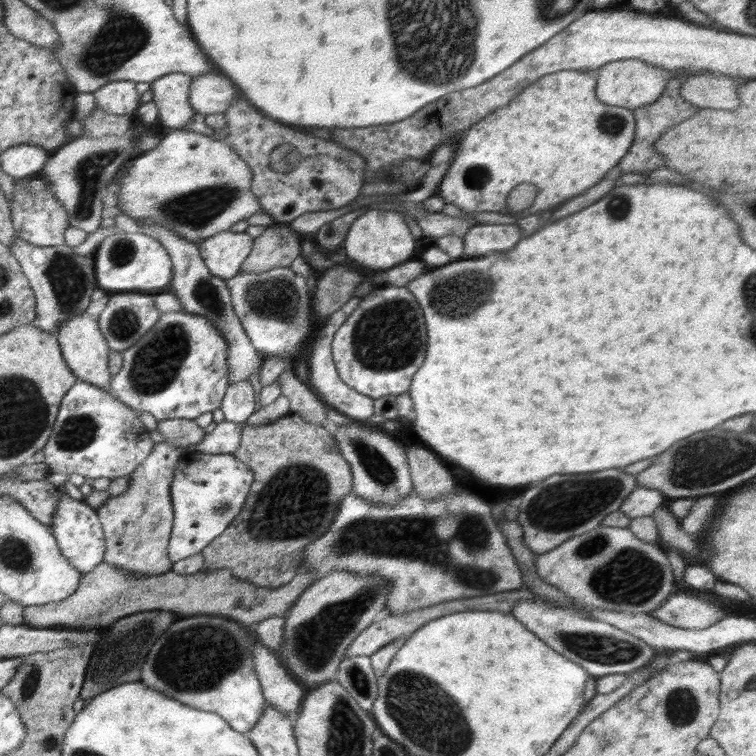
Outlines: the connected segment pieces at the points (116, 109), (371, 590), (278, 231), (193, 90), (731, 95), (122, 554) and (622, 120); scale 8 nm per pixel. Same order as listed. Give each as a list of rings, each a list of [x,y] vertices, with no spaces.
[[[116,80],[92,92],[97,106],[108,114],[134,115],[141,105],[135,83],[130,80]]]
[[[334,570],[302,592],[284,615],[284,644],[282,650],[277,653],[289,674],[308,686],[318,686],[334,678],[348,646],[362,630],[376,623],[382,616],[386,596],[392,588],[393,586],[388,586],[387,580],[380,575],[372,577],[352,571]]]
[[[272,224],[253,239],[252,250],[239,272],[262,274],[272,268],[290,267],[293,260],[304,254],[305,241],[289,224]]]
[[[202,73],[192,78],[188,102],[196,113],[208,116],[224,113],[234,99],[240,99],[239,90],[223,74]]]
[[[704,73],[686,78],[686,82],[680,86],[680,96],[702,109],[736,110],[742,105],[738,97],[739,85],[732,77],[720,73]]]
[[[157,443],[148,458],[130,474],[128,489],[95,509],[106,539],[103,562],[134,576],[160,576],[172,570],[173,564],[168,557],[174,524],[170,484],[181,457],[174,446]]]
[[[561,70],[538,78],[518,93],[506,107],[486,115],[459,138],[456,158],[437,188],[439,196],[466,214],[512,214],[512,210],[506,206],[506,198],[518,184],[530,182],[536,186],[538,194],[530,208],[520,212],[524,218],[540,210],[555,209],[568,198],[578,196],[602,179],[613,176],[611,173],[622,157],[628,154],[634,142],[635,118],[630,109],[600,102],[596,98],[596,85],[595,73],[579,70]]]

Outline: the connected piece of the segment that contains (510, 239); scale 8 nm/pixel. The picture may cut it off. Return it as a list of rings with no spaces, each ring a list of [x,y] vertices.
[[[484,223],[468,230],[462,239],[464,239],[462,258],[481,257],[490,253],[512,250],[522,240],[522,232],[516,224]]]

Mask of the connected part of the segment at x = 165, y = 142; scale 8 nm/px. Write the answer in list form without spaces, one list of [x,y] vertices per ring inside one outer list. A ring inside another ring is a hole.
[[[172,129],[163,133],[154,150],[132,159],[122,172],[118,189],[120,212],[135,222],[164,226],[192,243],[230,231],[236,222],[262,211],[250,190],[252,172],[248,164],[221,137]]]

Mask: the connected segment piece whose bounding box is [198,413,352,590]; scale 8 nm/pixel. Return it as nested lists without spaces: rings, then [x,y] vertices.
[[[296,413],[273,423],[251,425],[246,422],[241,432],[240,447],[233,455],[254,472],[254,482],[240,514],[200,552],[204,562],[198,573],[228,569],[239,580],[274,590],[292,581],[300,567],[304,546],[318,540],[330,528],[340,506],[340,498],[352,492],[352,467],[337,452],[335,438],[322,425],[306,422]]]

